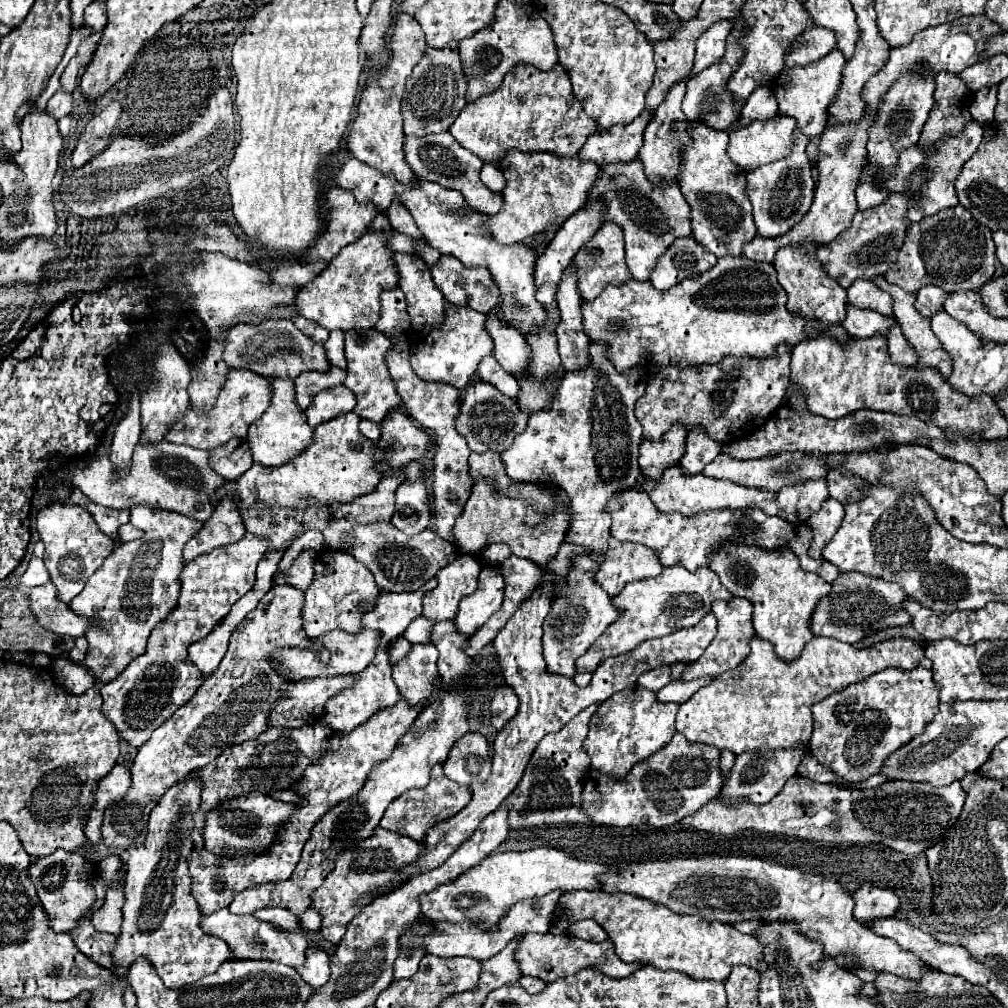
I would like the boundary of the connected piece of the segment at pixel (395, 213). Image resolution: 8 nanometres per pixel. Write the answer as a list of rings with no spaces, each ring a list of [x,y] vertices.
[[[398,200],[394,204],[390,204],[390,208],[386,210],[386,216],[388,216],[388,220],[390,220],[390,224],[396,232],[408,234],[408,236],[418,238],[418,240],[422,238],[422,232],[418,232],[418,226],[414,224],[414,218],[406,212],[406,208],[402,208],[398,204]]]

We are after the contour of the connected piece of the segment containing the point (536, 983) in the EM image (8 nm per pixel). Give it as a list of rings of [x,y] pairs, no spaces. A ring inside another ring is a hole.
[[[522,976],[522,978],[520,978],[520,984],[522,984],[522,988],[524,988],[526,992],[530,992],[530,994],[536,994],[536,992],[540,992],[540,990],[546,986],[546,982],[542,982],[542,980],[538,980],[538,978],[530,978],[530,976]]]

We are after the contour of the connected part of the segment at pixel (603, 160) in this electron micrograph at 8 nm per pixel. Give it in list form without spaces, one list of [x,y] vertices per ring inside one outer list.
[[[648,110],[638,116],[638,120],[632,120],[624,126],[614,126],[608,132],[596,132],[586,140],[580,152],[580,160],[590,160],[594,164],[608,166],[618,162],[630,162],[638,156],[638,150],[644,142],[644,128],[652,120],[652,114]]]

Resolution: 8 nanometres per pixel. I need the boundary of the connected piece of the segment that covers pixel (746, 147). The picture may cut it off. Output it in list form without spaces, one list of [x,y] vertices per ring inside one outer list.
[[[774,116],[770,120],[752,120],[750,124],[744,124],[732,132],[728,132],[728,156],[734,164],[738,164],[744,170],[760,168],[764,164],[770,164],[774,160],[782,160],[784,156],[790,156],[792,144],[794,144],[794,132],[798,130],[798,120],[790,120],[790,116]]]

